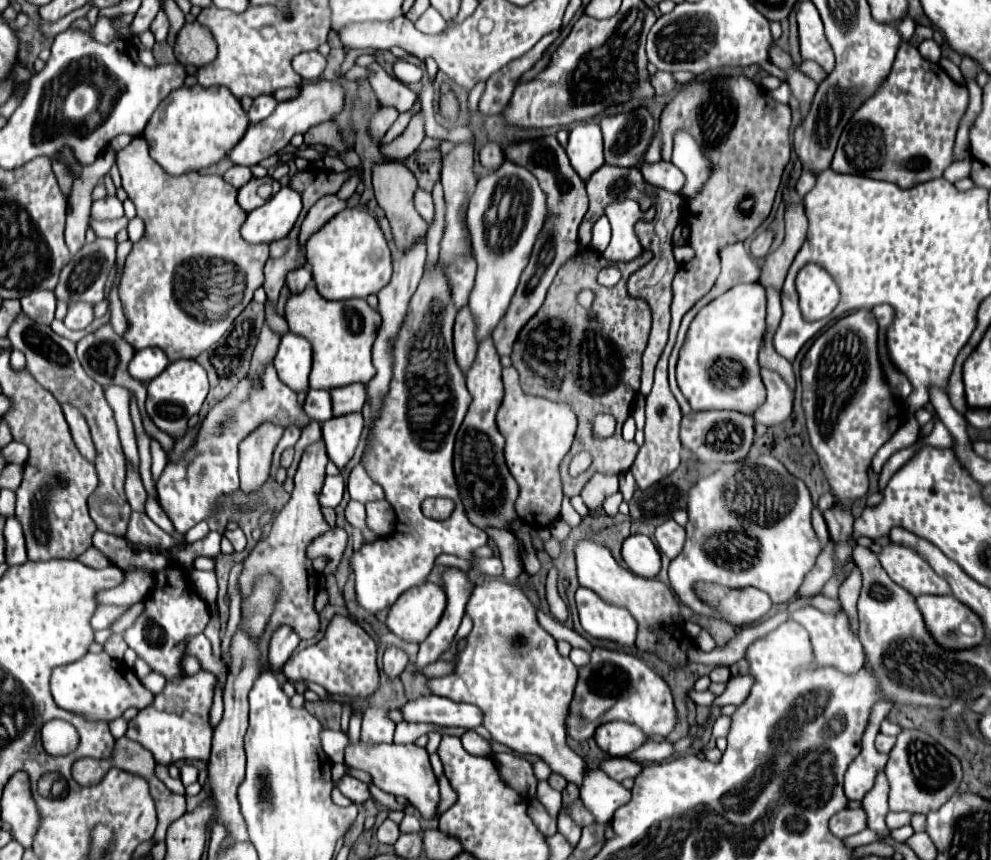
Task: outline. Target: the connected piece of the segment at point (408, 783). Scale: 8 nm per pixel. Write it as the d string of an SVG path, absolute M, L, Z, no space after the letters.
M357 741L357 743L349 743L345 747L345 765L353 767L353 769L361 769L365 773L371 775L373 783L383 789L385 793L391 793L395 797L407 797L411 805L415 805L421 815L425 819L435 817L435 809L437 809L437 801L439 801L439 785L437 785L437 777L431 769L427 751L419 745L371 745L365 741Z

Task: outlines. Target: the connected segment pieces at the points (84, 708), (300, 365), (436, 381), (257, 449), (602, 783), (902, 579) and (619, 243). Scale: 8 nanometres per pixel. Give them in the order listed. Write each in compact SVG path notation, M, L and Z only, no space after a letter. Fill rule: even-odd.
M87 653L75 663L55 667L51 673L51 695L57 707L77 713L87 713L89 719L113 721L123 715L125 709L145 709L153 701L153 693L147 691L131 667L111 659L107 653Z
M285 333L275 355L275 369L279 379L287 383L293 391L303 391L309 387L313 349L307 339L295 333Z
M437 263L433 273L423 275L421 285L411 299L409 315L393 347L393 381L385 397L383 413L375 425L375 443L371 443L373 451L363 455L363 459L367 459L369 475L383 487L385 499L395 509L395 529L397 533L401 533L385 537L383 545L382 540L364 543L361 549L353 551L349 559L355 573L357 603L371 615L377 615L379 611L391 607L401 593L427 583L433 561L441 553L457 555L485 575L503 575L500 559L475 557L473 551L487 545L489 537L485 535L485 531L473 527L467 521L455 487L453 445L471 403L471 395L465 387L465 377L453 357L451 335L455 313L457 311L451 303L447 281ZM427 497L451 499L455 503L451 517L443 521L427 519L421 513L421 501Z
M271 423L261 425L253 431L247 439L239 445L239 477L241 477L241 491L251 495L259 491L265 481L269 479L271 455L275 445L279 443L283 429Z
M587 771L581 787L581 801L593 815L593 825L603 825L611 821L617 807L625 805L631 793L617 781L609 779L605 771Z
M885 543L877 557L887 575L913 597L927 593L951 595L949 583L941 579L941 575L933 571L929 561L925 561L925 557L921 557L915 549L897 543Z
M631 199L614 201L604 210L609 219L612 236L602 256L607 261L631 261L641 253L641 243L635 233L635 223L642 218L639 204Z

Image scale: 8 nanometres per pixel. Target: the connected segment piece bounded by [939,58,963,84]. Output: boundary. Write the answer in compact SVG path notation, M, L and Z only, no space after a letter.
M941 58L939 61L939 64L943 69L945 69L945 72L958 84L963 84L963 75L961 73L961 70L959 66L951 62L950 60L946 58Z

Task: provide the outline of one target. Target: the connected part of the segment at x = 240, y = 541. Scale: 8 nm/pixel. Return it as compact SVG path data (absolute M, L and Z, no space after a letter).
M235 529L235 531L225 531L225 537L233 543L235 551L243 551L245 549L245 533L241 529Z

